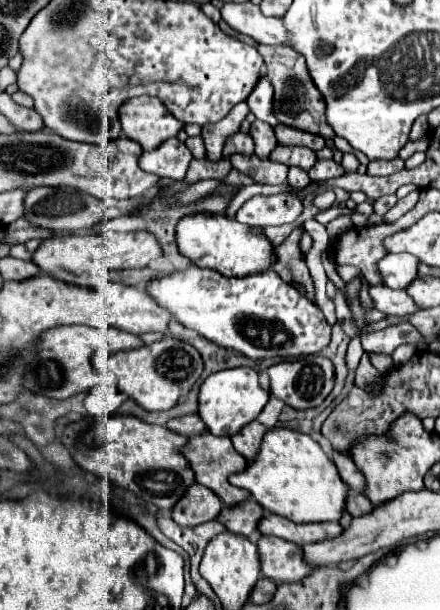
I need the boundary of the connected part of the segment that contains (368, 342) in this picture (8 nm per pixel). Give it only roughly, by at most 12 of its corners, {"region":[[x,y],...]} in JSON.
{"region":[[413,325],[361,331],[365,353],[391,355],[421,335]]}

